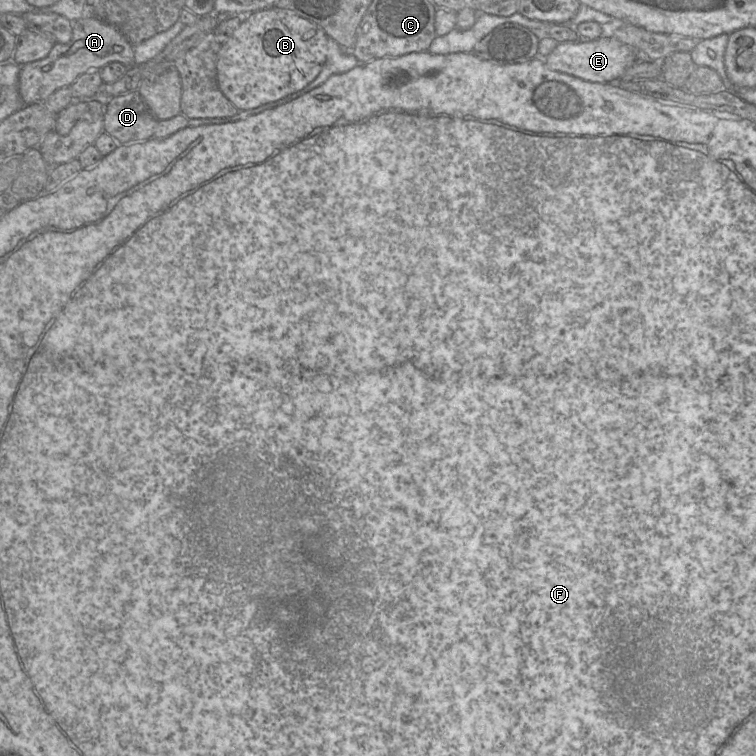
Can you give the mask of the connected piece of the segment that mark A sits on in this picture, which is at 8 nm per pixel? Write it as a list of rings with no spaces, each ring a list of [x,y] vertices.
[[[87,16],[73,22],[69,43],[56,43],[46,58],[21,66],[19,94],[25,105],[43,103],[56,90],[71,86],[82,74],[101,70],[112,62],[120,62],[128,68],[135,66],[134,46],[115,26],[95,16]]]

